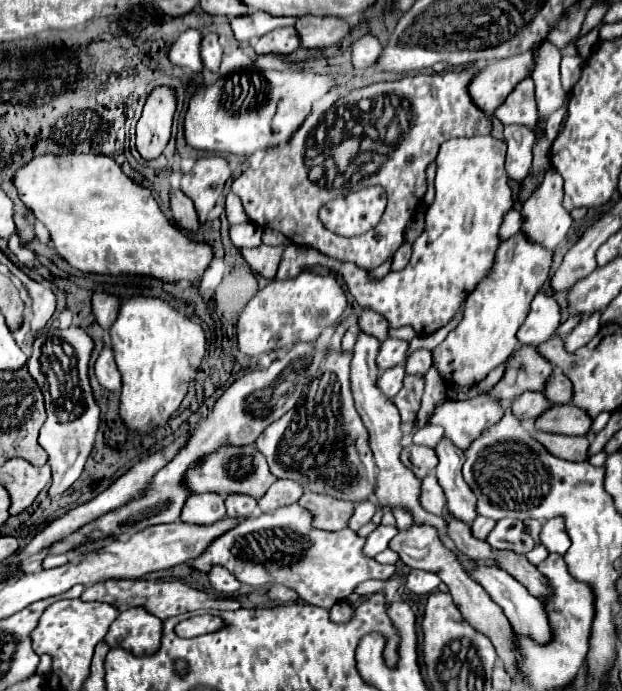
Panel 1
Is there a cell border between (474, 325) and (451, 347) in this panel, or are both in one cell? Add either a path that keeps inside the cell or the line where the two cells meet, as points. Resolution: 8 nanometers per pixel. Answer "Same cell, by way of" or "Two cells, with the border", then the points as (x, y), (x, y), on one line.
Same cell, by way of (464, 352)

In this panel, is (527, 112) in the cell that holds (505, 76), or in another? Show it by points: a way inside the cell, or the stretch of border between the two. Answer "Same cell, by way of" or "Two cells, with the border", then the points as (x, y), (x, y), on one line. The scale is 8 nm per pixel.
Two cells, with the border (493, 115), (505, 102), (509, 93), (519, 83), (522, 83), (523, 79), (531, 77)

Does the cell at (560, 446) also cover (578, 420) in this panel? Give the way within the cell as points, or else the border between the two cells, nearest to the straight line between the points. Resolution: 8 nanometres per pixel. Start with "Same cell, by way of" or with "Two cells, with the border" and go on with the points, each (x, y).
Two cells, with the border (533, 429), (541, 430), (547, 433), (556, 433), (570, 436), (587, 436)

